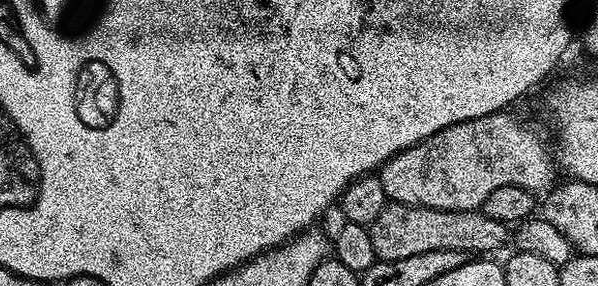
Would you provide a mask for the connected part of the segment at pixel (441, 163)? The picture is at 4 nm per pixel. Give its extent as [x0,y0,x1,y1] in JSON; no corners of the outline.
[376,110,556,212]

